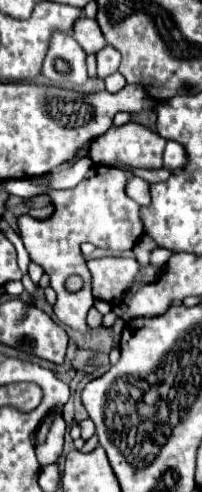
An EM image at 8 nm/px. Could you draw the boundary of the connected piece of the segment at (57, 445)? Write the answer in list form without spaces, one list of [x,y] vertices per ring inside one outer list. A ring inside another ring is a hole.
[[[60,414],[53,420],[51,429],[47,435],[47,441],[35,447],[36,457],[39,459],[41,465],[49,465],[49,463],[55,463],[59,459],[59,455],[63,451],[64,435],[65,421]]]

